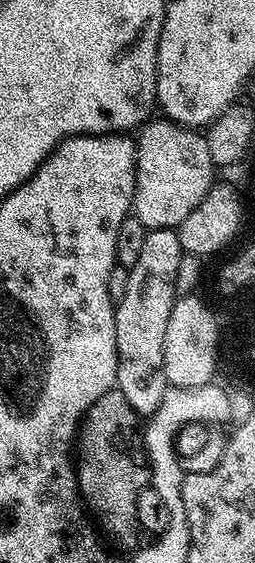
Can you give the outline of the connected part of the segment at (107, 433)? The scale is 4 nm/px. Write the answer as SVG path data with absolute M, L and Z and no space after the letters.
M114 387L99 395L99 399L95 399L95 403L89 408L79 426L79 436L75 441L77 487L81 491L82 502L95 521L97 516L96 524L102 530L105 528L119 544L134 544L133 546L138 544L137 533L142 532L139 519L135 515L135 503L139 503L139 491L148 489L151 485L149 455L145 451L145 438L139 425L137 429L137 421L139 422L139 414L133 410L131 403L127 403L127 398Z

